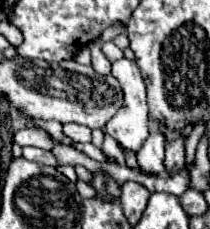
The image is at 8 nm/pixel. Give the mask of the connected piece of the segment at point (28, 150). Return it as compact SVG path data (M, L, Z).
M24 147L24 157L30 161L36 161L40 165L50 165L50 167L60 167L56 157L52 155L52 151L44 151L38 147Z

